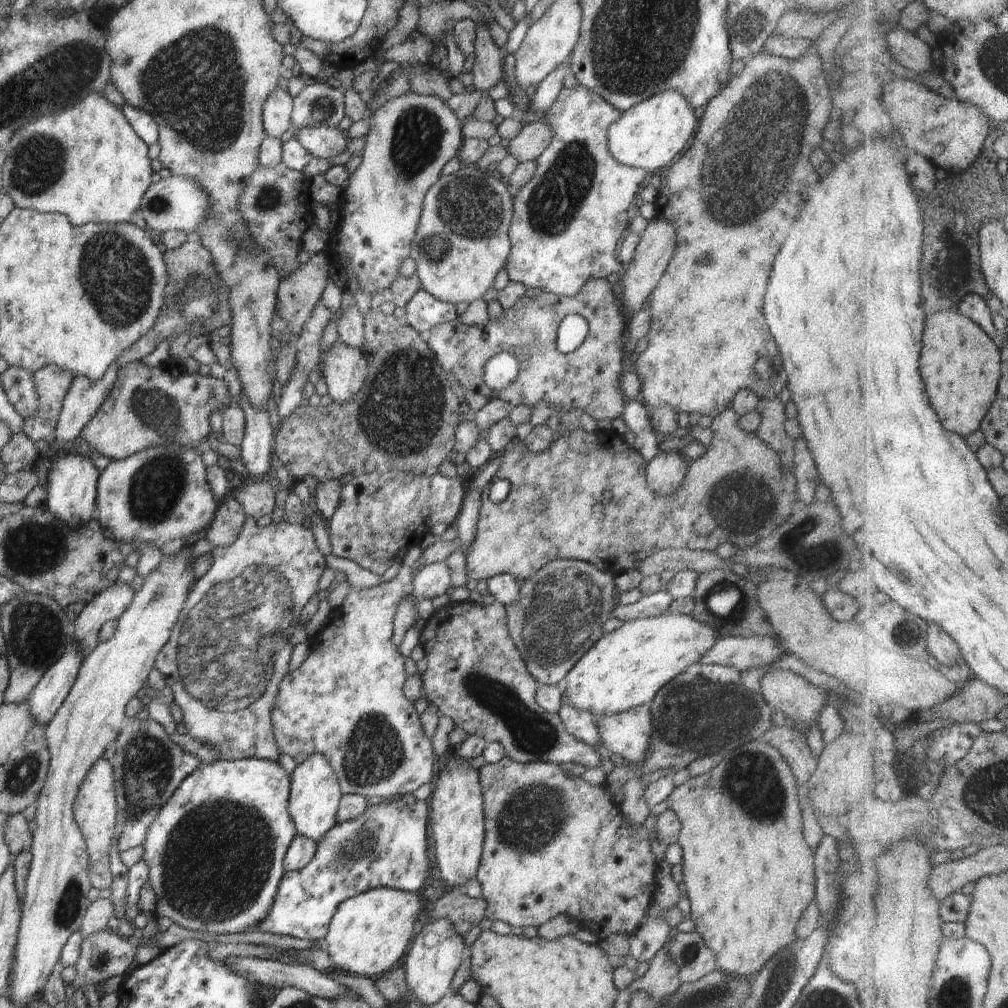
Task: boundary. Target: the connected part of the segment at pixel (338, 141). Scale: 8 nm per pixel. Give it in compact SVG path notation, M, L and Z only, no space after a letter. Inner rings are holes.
M302 127L295 130L295 137L304 148L307 148L314 158L325 160L334 157L346 148L350 139L342 134L337 127Z

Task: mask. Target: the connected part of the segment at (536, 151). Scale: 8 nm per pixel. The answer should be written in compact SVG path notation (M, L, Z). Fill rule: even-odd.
M543 121L526 123L520 132L510 139L508 154L518 162L535 161L552 140L552 129Z

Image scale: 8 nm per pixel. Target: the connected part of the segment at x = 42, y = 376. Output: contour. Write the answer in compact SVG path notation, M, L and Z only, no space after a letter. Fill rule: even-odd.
M56 365L42 367L33 374L39 408L30 419L24 419L22 432L33 442L54 438L59 412L73 374Z

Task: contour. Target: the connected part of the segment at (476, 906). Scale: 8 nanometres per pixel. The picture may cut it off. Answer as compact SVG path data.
M453 889L432 902L429 909L432 919L448 919L462 937L486 918L487 902L483 898L469 897L464 890Z

